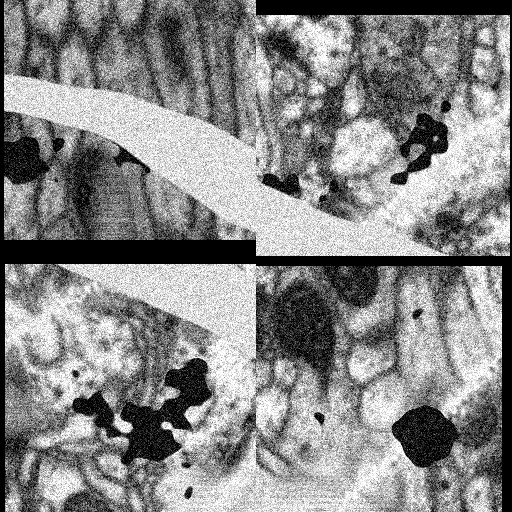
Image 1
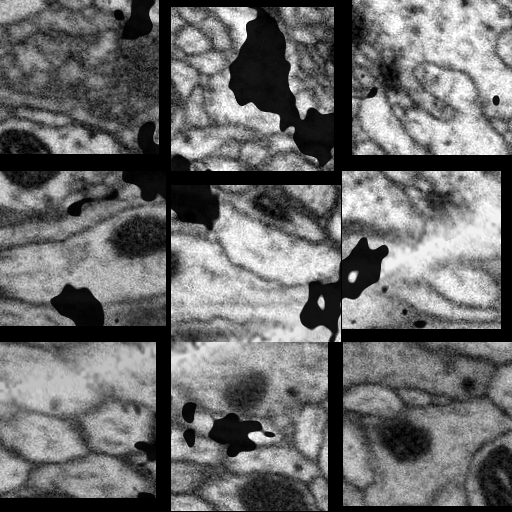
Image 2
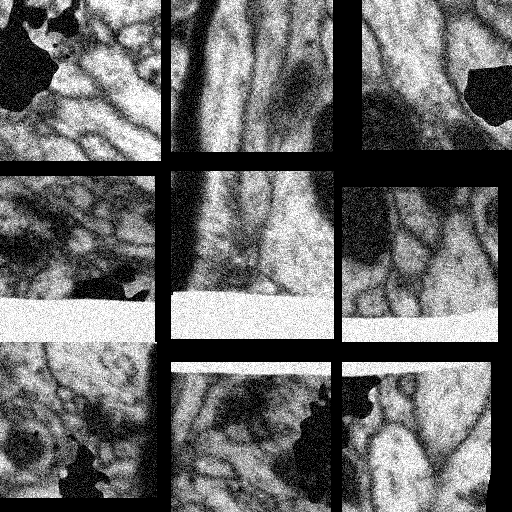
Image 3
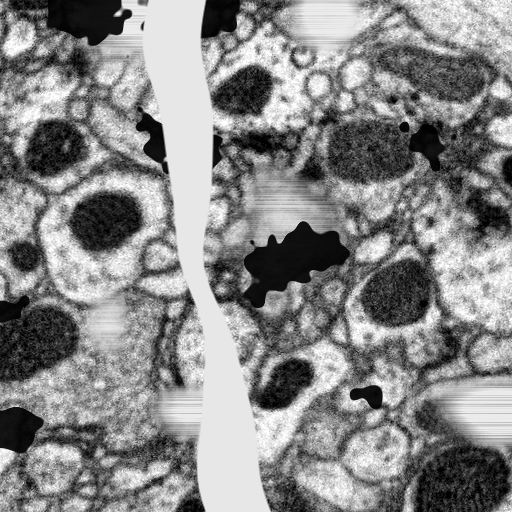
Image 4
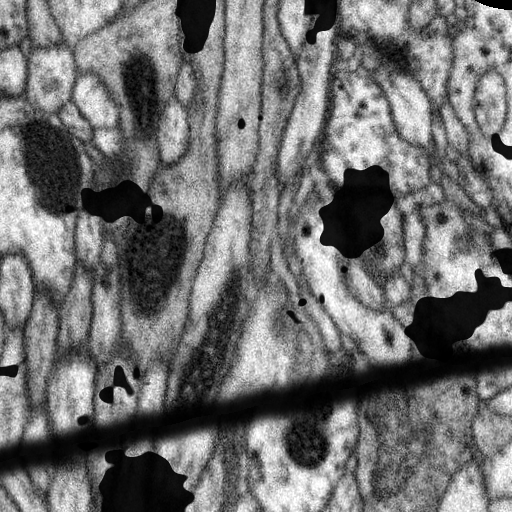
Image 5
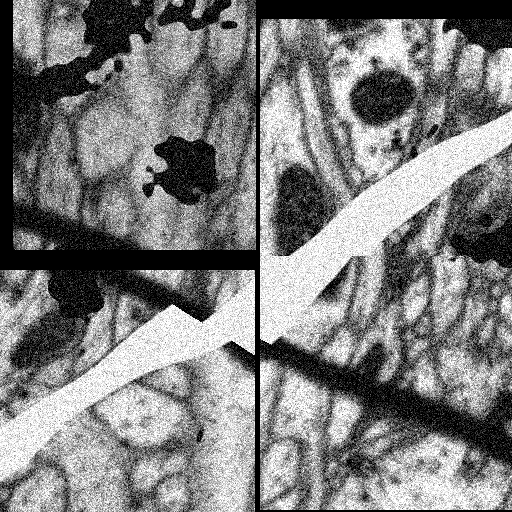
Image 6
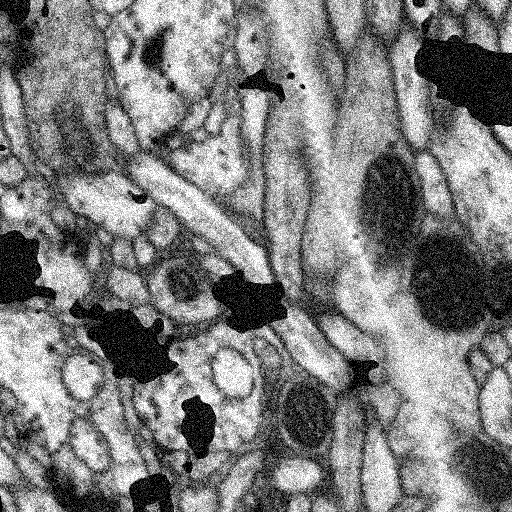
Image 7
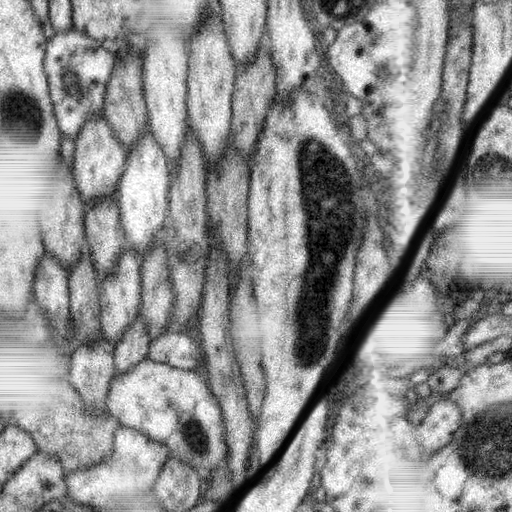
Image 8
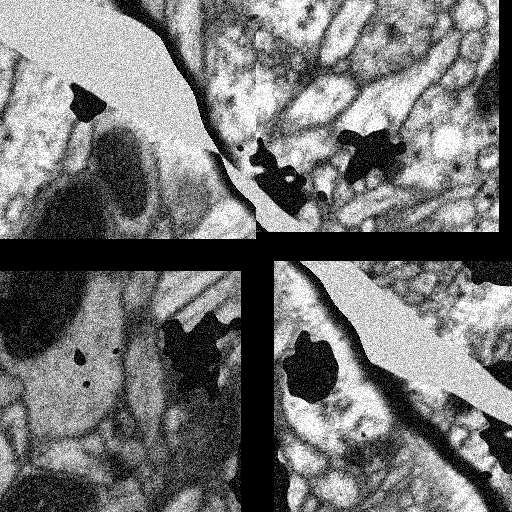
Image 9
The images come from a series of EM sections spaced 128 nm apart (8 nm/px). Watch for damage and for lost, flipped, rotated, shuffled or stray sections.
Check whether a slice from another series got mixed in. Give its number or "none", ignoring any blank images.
4

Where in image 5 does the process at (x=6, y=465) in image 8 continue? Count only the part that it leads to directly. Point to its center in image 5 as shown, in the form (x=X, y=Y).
(x=8, y=72)

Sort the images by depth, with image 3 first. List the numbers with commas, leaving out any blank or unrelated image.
3, 9, 7, 1, 5, 2, 6, 8

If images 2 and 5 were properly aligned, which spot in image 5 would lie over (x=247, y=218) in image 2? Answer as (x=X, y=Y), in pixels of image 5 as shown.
(x=345, y=277)

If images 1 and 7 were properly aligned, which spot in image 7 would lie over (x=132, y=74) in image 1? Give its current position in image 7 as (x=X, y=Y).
(x=362, y=142)

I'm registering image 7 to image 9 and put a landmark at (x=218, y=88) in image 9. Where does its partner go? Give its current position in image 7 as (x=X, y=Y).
(x=258, y=146)

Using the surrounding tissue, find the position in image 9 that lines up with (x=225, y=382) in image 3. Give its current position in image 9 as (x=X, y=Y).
(x=159, y=412)

